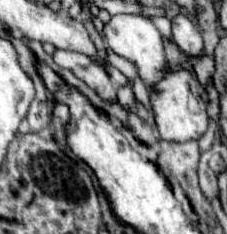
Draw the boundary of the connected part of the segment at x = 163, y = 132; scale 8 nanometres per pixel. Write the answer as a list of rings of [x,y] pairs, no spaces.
[[[168,71],[166,77],[154,87],[156,93],[150,93],[152,107],[154,107],[154,119],[158,123],[160,137],[164,141],[192,141],[200,139],[208,129],[208,113],[206,105],[196,89],[196,79],[190,71]]]

